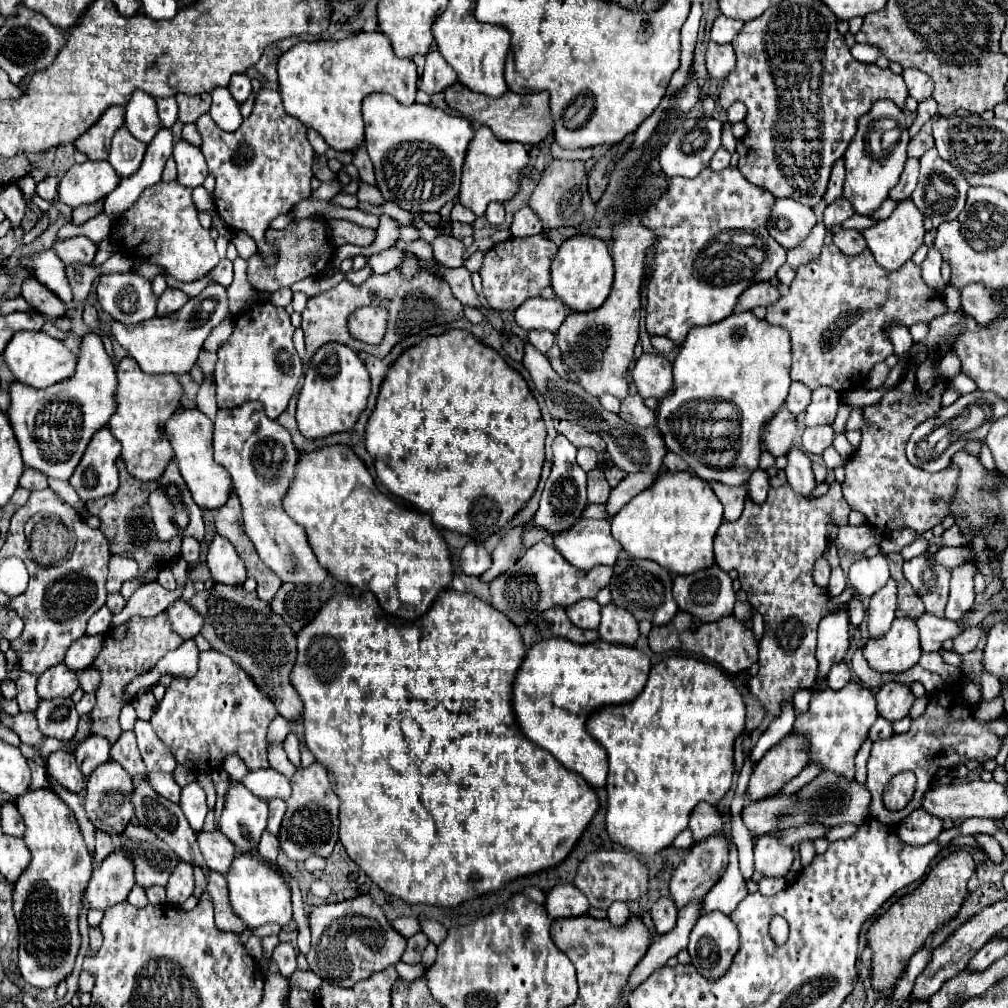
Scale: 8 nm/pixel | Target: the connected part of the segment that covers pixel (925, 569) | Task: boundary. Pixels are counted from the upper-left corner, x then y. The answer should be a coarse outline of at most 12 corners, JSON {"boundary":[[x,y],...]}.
{"boundary":[[918,556],[904,576],[926,612],[944,616],[950,572]]}

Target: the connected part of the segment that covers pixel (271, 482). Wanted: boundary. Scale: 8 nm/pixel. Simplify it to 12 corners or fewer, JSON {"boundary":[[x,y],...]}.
{"boundary":[[246,402],[220,408],[214,458],[262,562],[292,584],[330,572],[282,508],[290,434]]}

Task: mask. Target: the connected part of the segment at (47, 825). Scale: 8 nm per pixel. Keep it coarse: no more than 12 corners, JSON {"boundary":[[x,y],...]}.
{"boundary":[[54,790],[16,798],[32,860],[12,894],[18,968],[56,986],[92,856]]}

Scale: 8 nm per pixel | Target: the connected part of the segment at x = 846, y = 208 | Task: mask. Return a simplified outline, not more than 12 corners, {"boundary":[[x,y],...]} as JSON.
{"boundary":[[838,198],[824,210],[824,226],[840,226],[854,214],[848,200]]}

